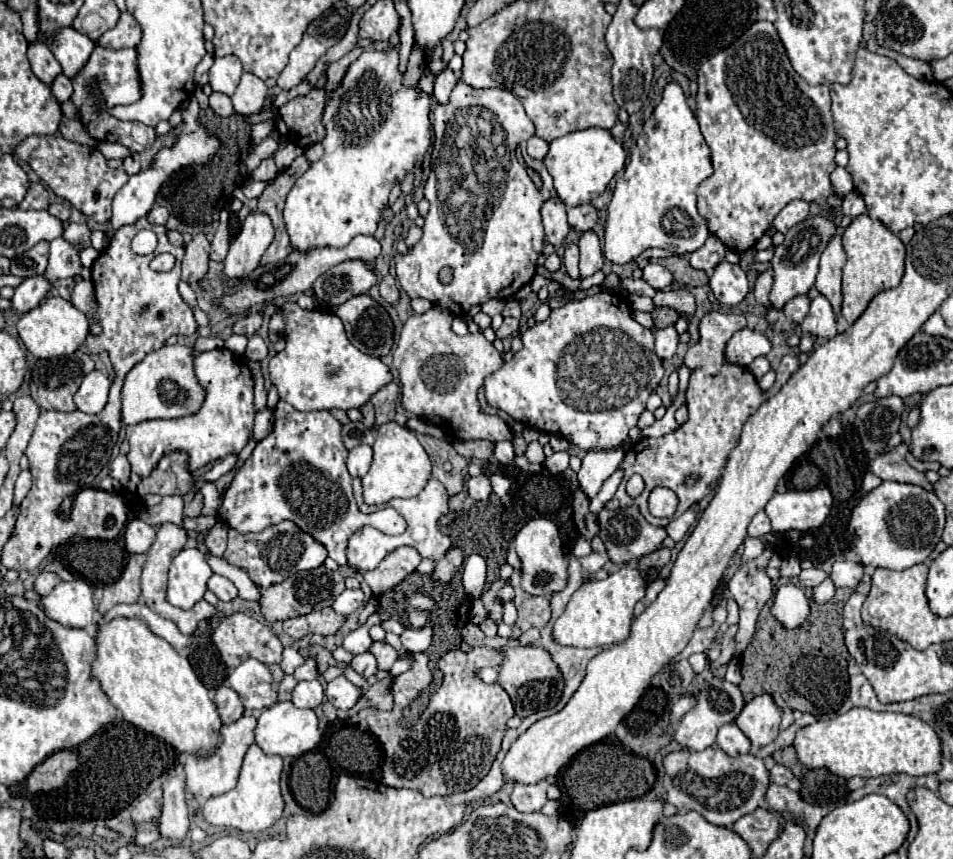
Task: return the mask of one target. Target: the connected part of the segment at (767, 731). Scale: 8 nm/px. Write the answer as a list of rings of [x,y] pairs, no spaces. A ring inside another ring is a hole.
[[[761,695],[745,705],[737,717],[737,725],[751,739],[753,747],[765,747],[779,735],[781,711],[773,703],[771,695]]]

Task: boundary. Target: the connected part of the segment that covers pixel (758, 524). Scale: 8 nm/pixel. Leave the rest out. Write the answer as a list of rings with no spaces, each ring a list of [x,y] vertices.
[[[761,511],[761,513],[757,513],[755,517],[753,517],[753,521],[751,521],[751,525],[749,525],[749,537],[763,537],[763,535],[767,535],[771,531],[771,521],[769,521],[769,517]]]

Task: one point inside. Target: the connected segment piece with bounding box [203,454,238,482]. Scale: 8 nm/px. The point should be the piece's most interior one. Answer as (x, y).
(220, 468)

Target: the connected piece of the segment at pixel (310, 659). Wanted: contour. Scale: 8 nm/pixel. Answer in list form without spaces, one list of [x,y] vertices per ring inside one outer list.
[[[307,655],[307,657],[305,657],[305,663],[303,663],[301,667],[297,667],[293,675],[295,675],[297,681],[315,679],[315,677],[317,677],[317,663],[315,663],[315,657],[313,657],[313,655]]]

